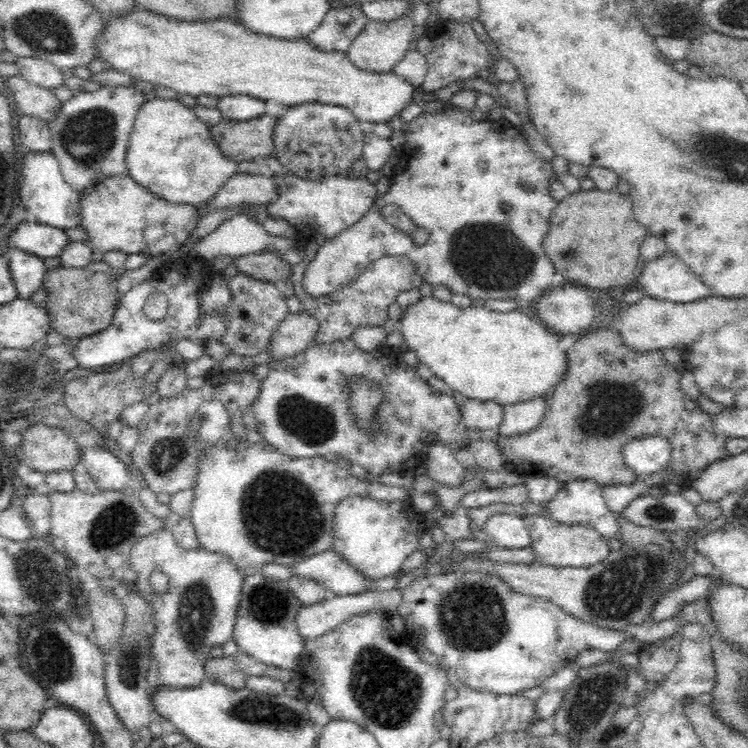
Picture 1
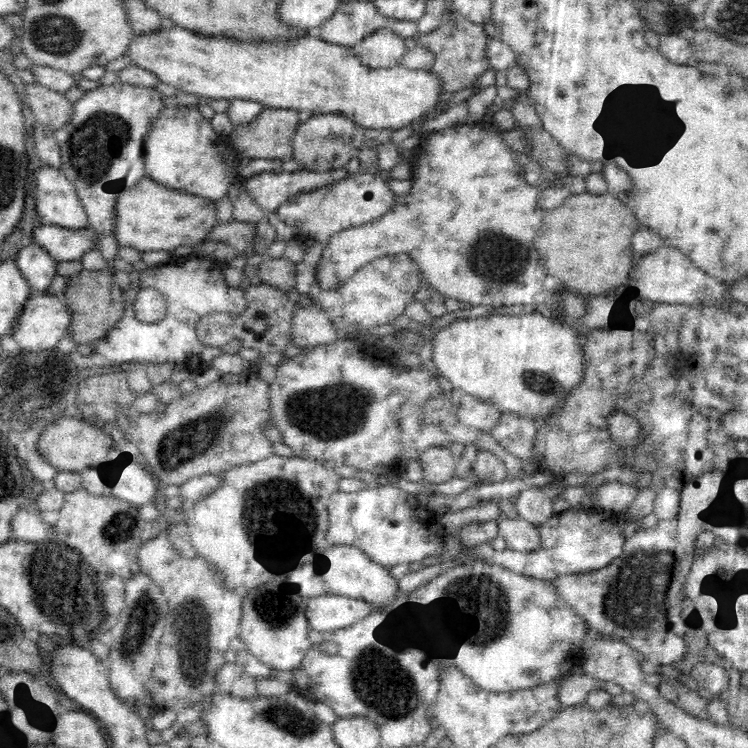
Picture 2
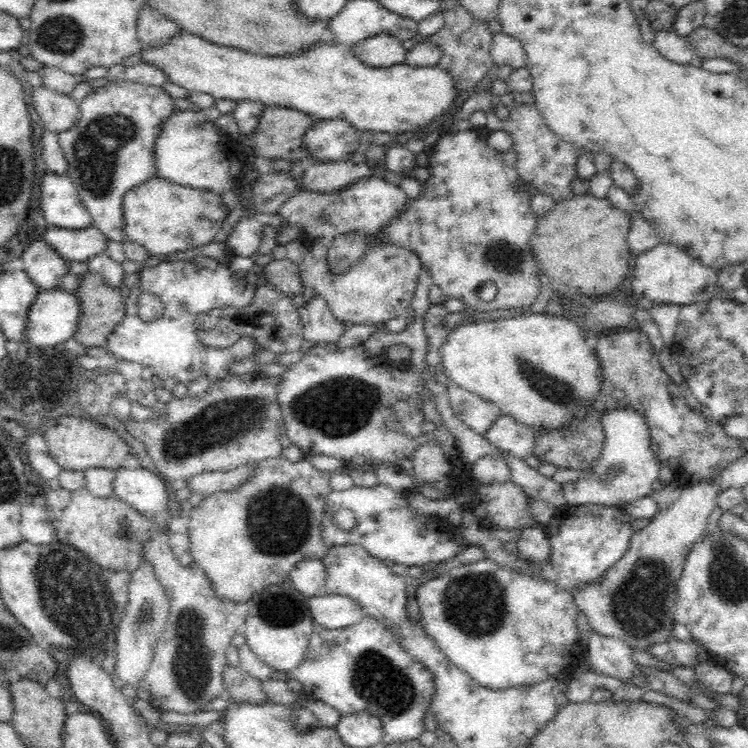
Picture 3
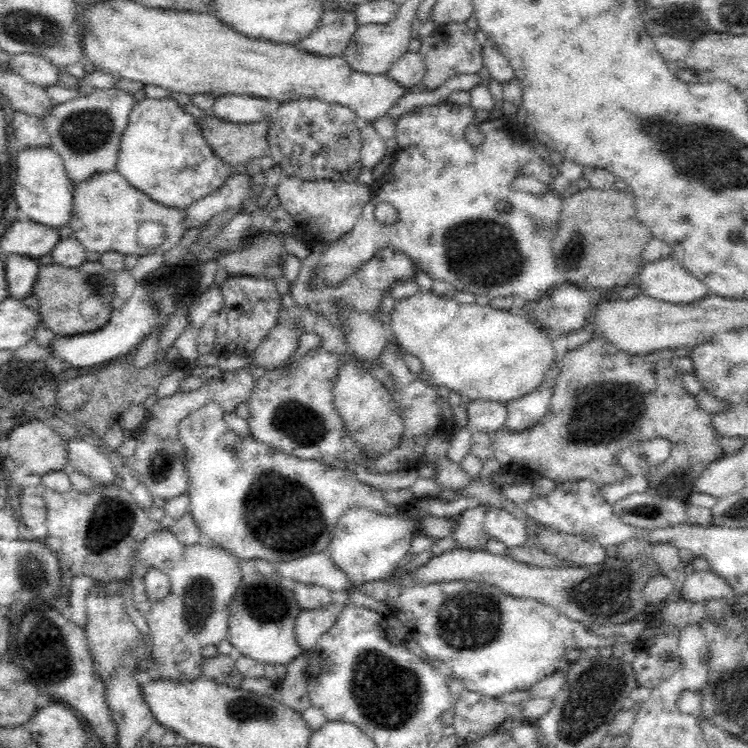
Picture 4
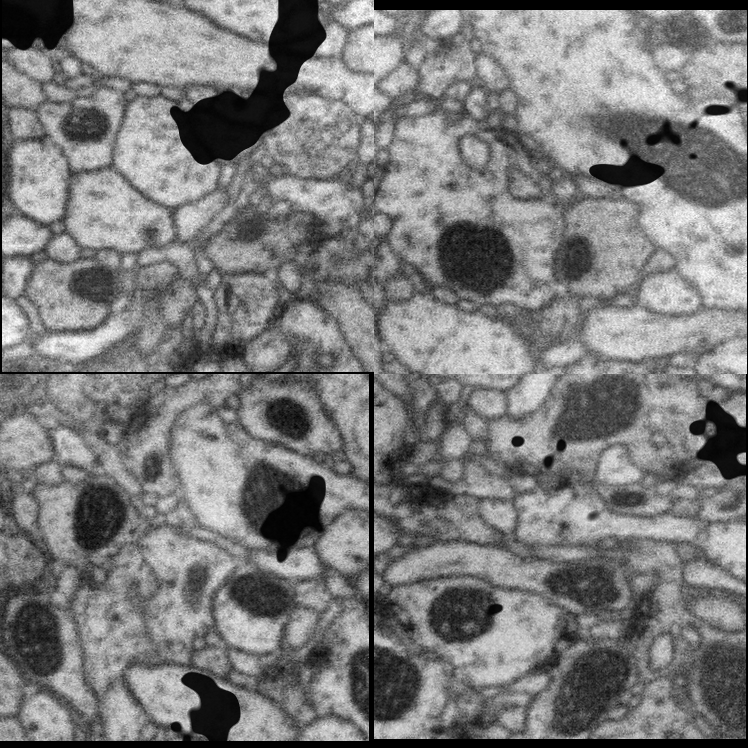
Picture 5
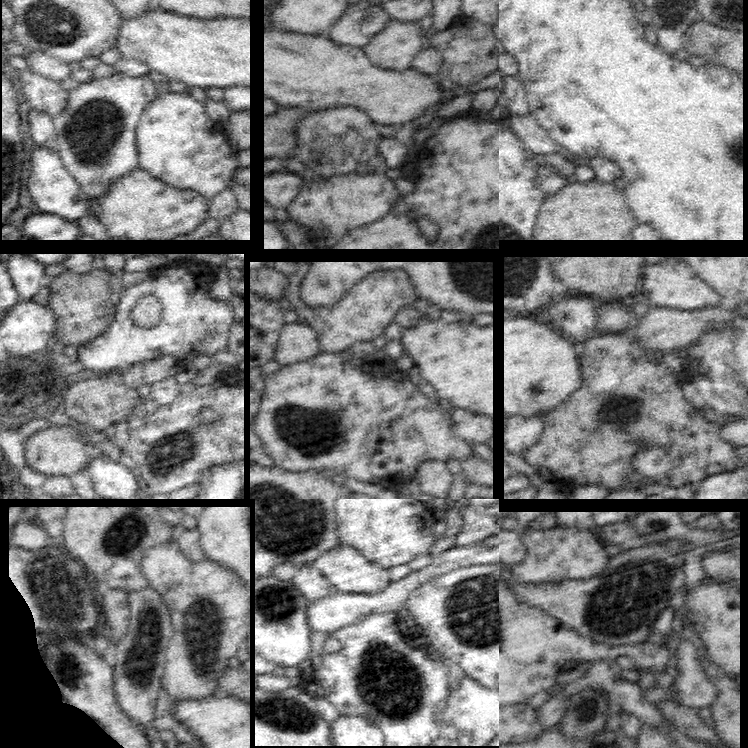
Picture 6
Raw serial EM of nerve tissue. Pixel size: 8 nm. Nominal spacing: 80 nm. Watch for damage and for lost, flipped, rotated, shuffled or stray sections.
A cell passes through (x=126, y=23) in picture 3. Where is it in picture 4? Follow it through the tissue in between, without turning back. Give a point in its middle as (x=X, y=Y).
(x=28, y=14)

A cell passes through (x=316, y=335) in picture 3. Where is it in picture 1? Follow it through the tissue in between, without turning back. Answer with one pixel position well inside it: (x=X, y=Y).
(x=297, y=332)

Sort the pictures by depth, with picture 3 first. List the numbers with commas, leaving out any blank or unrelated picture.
3, 2, 6, 1, 4, 5

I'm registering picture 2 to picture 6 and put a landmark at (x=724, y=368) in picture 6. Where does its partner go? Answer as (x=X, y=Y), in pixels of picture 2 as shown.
(x=719, y=361)

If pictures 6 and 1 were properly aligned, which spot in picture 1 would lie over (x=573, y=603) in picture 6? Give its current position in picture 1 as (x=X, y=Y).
(x=581, y=591)

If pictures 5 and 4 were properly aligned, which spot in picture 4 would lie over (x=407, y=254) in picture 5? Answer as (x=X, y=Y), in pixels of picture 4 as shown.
(x=409, y=244)

